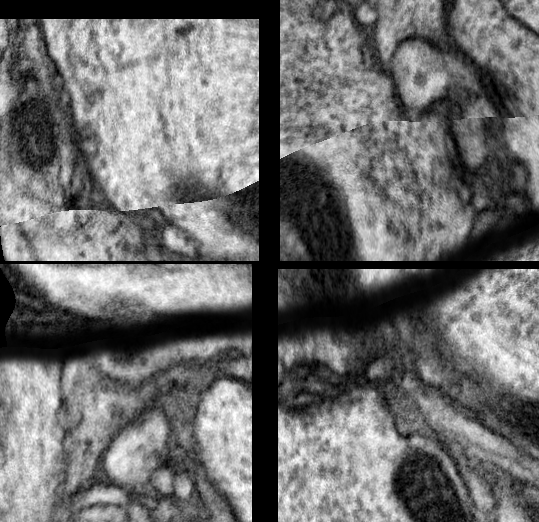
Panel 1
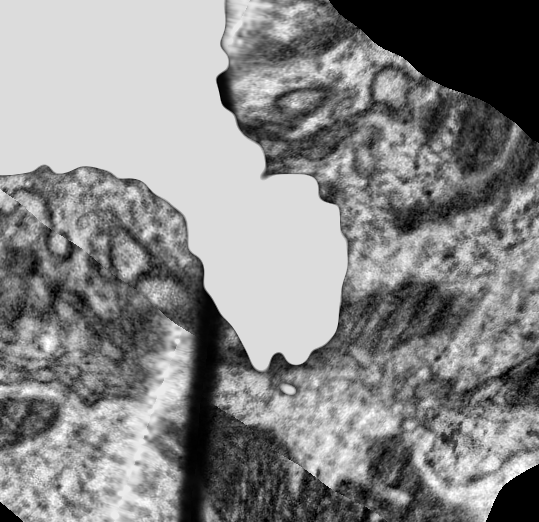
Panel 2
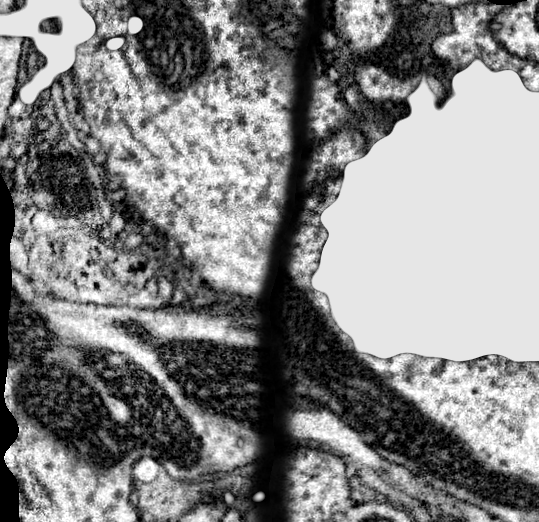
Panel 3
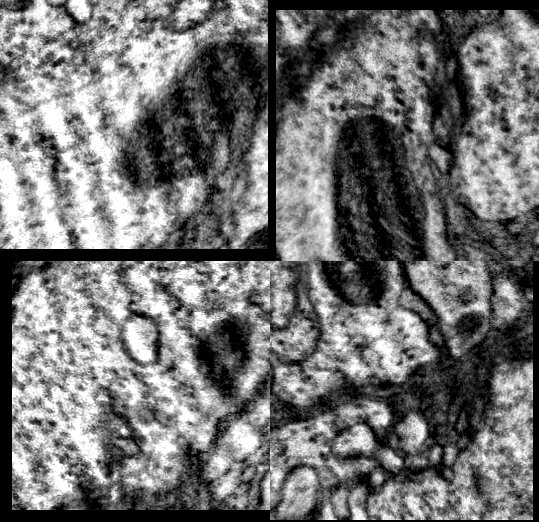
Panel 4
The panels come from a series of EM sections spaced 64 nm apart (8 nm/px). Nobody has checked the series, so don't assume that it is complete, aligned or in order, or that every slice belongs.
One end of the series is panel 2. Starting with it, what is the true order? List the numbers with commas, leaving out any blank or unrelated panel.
2, 4, 1, 3

